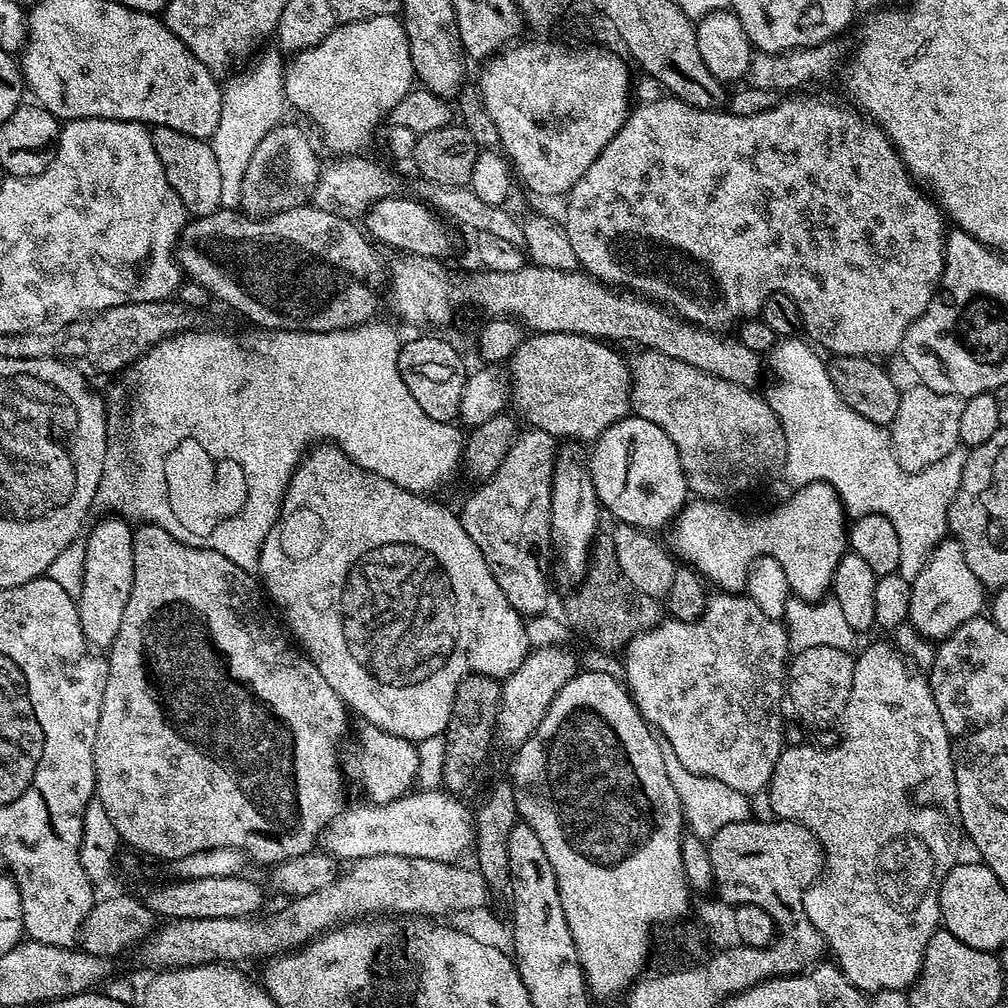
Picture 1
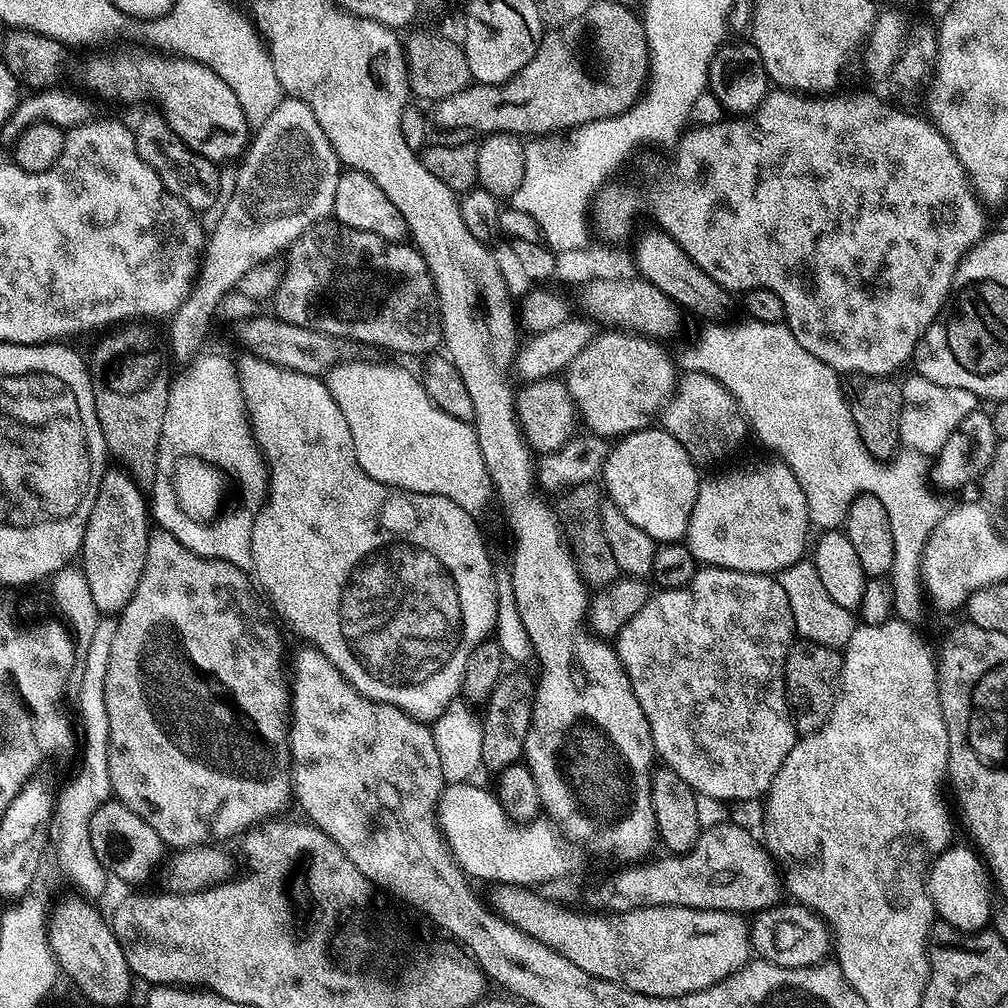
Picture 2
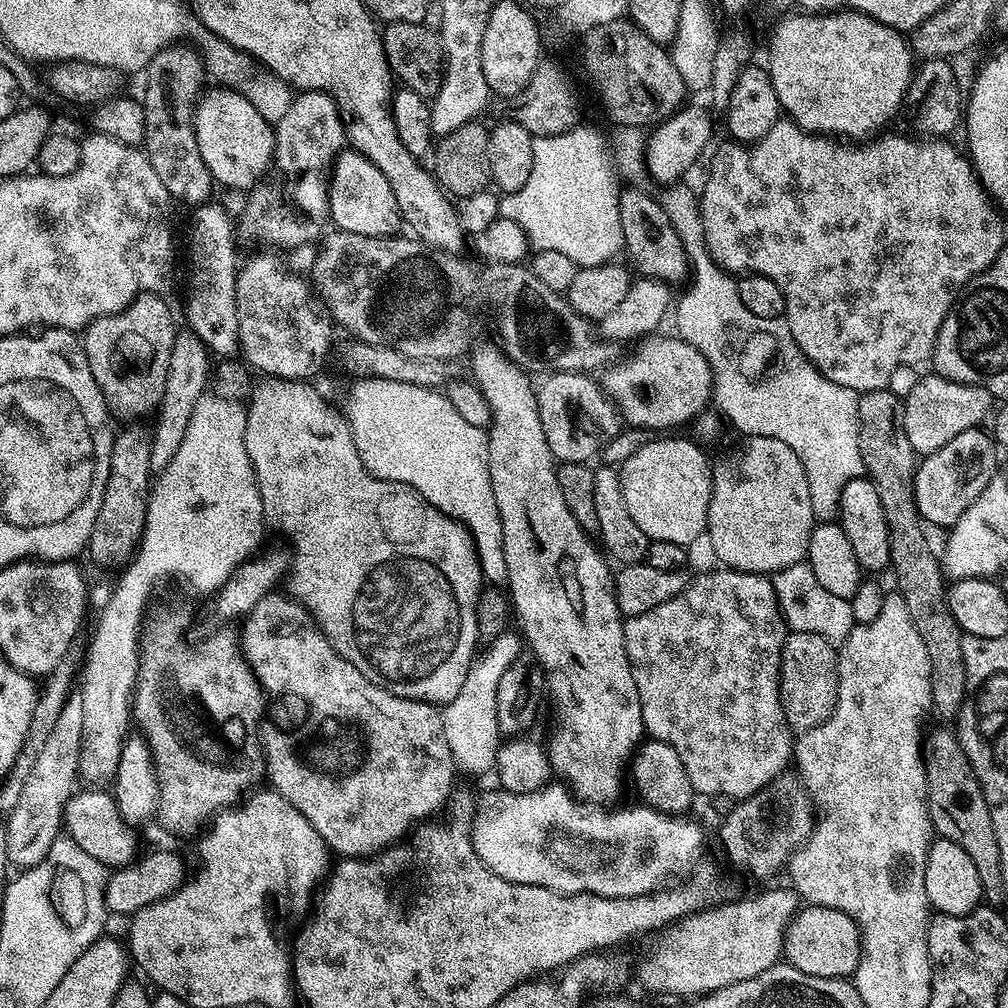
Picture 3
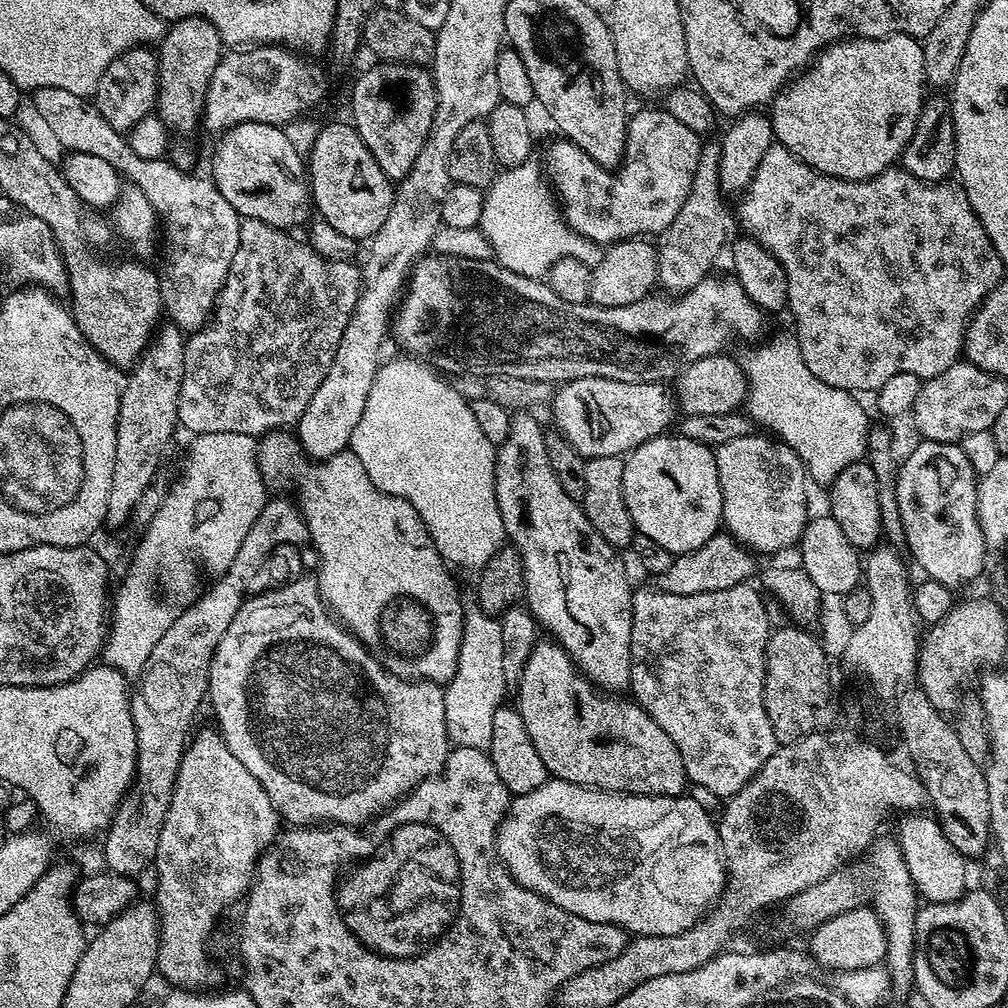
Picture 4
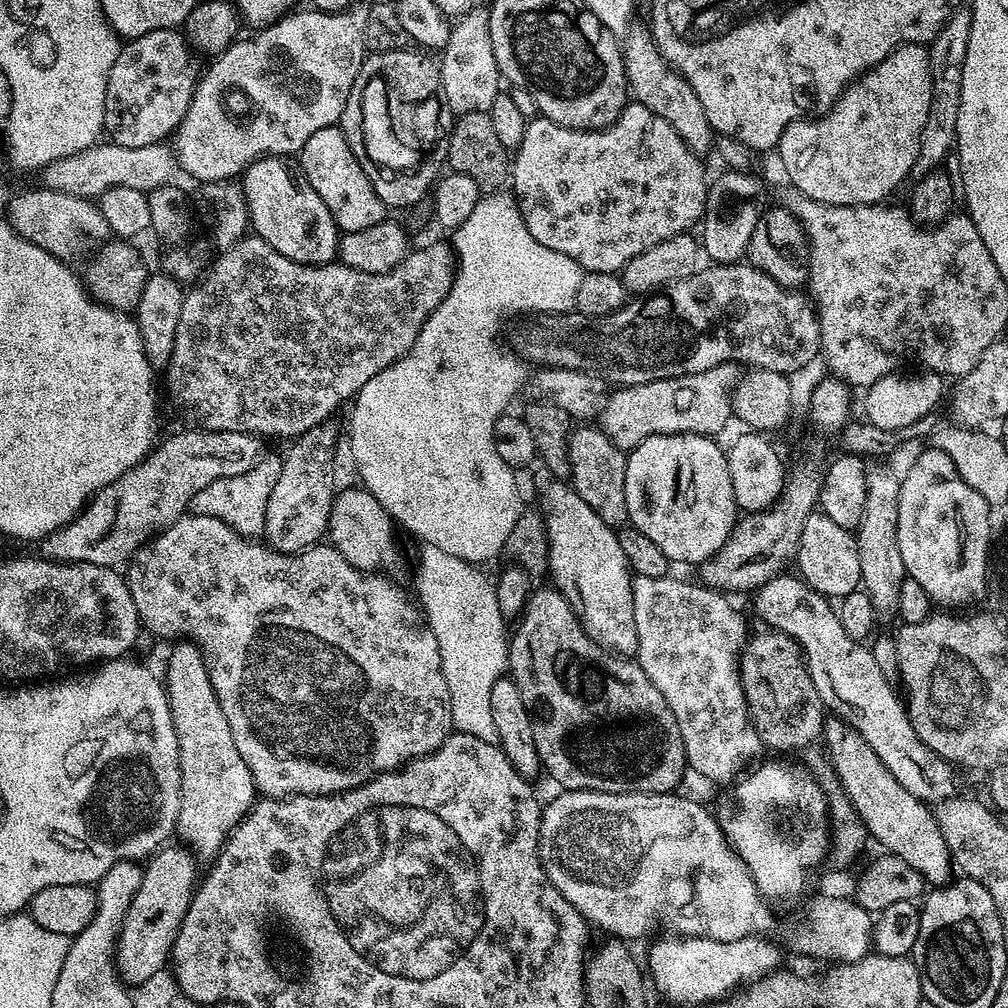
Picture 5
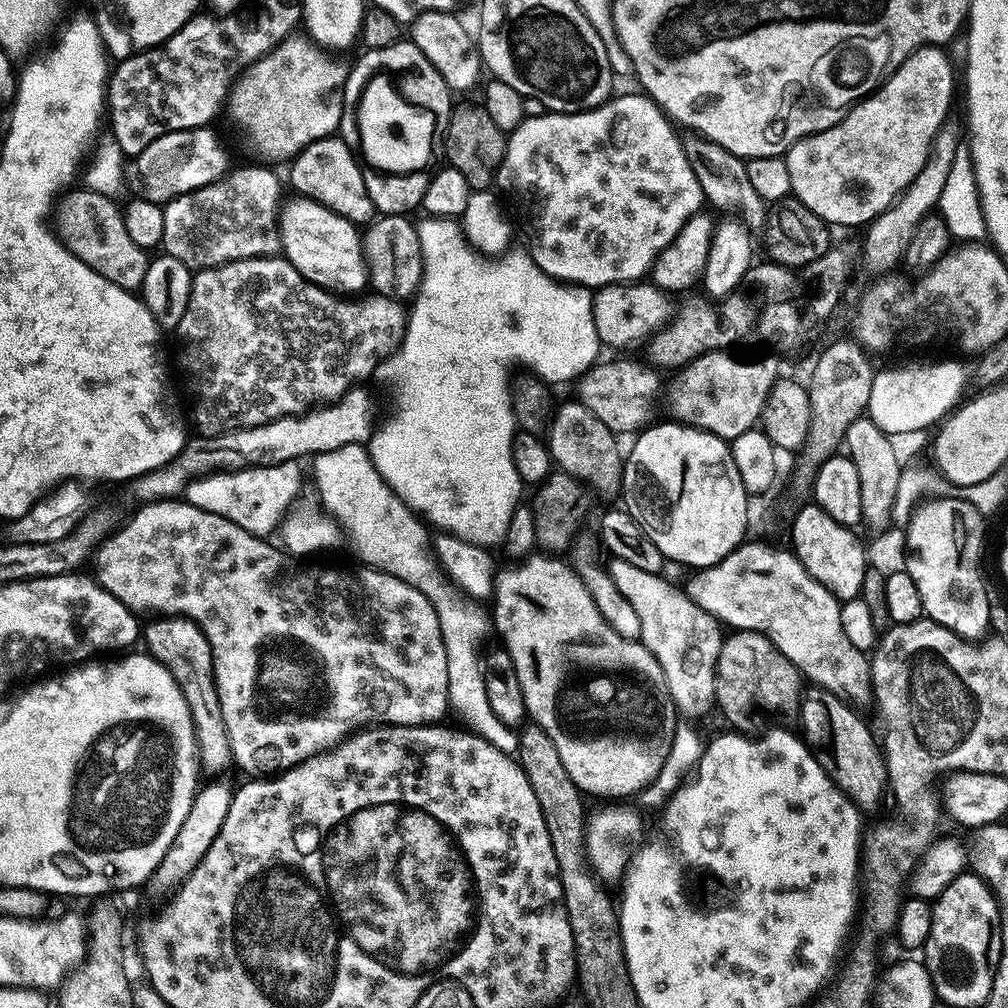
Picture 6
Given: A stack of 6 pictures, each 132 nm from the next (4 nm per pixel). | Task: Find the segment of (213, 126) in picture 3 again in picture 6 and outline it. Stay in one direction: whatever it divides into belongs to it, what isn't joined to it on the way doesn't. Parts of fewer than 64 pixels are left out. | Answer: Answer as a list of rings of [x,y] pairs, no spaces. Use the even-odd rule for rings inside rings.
[[[292,198],[283,205],[280,210],[280,247],[283,259],[289,260],[293,266],[319,288],[326,288],[337,294],[360,294],[365,291],[369,283],[369,270],[364,261],[361,248],[361,233],[357,225],[350,223],[346,218],[339,216],[337,212],[331,212],[329,208],[323,208],[317,200],[307,198]]]

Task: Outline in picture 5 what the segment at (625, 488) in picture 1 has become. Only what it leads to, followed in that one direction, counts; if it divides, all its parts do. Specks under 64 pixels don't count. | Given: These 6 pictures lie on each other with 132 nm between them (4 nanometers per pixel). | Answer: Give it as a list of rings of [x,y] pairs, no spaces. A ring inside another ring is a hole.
[[[670,435],[670,436],[650,436],[641,439],[640,443],[635,445],[627,453],[628,465],[626,466],[626,510],[628,511],[628,520],[631,527],[642,530],[642,534],[646,534],[646,538],[650,538],[650,542],[654,542],[658,546],[658,550],[662,550],[662,554],[666,554],[669,562],[676,560],[680,564],[693,564],[699,566],[705,560],[709,560],[712,555],[719,550],[722,542],[726,542],[726,538],[730,534],[730,530],[735,526],[738,519],[738,509],[736,507],[736,499],[734,498],[734,486],[730,486],[730,470],[728,469],[728,457],[725,449],[719,448],[715,444],[716,440],[707,436],[696,435]]]

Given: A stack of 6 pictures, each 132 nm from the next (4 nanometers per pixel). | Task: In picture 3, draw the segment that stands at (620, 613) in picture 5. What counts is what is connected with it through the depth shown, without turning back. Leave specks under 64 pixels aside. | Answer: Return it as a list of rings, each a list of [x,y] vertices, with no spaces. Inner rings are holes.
[[[499,346],[493,348],[473,347],[470,352],[472,356],[471,379],[482,390],[486,402],[490,406],[492,423],[486,429],[488,438],[488,465],[490,466],[490,482],[494,486],[494,502],[498,502],[498,514],[502,518],[502,542],[506,550],[506,570],[508,571],[507,591],[510,593],[515,619],[520,620],[524,627],[522,631],[523,639],[536,663],[542,669],[546,677],[546,688],[552,691],[552,700],[556,703],[556,729],[552,732],[552,737],[546,740],[546,751],[548,761],[552,763],[553,773],[570,789],[577,800],[585,804],[597,806],[612,806],[617,803],[620,791],[626,784],[626,769],[645,735],[644,723],[642,722],[642,702],[638,698],[638,686],[634,682],[634,674],[630,666],[630,658],[626,654],[626,642],[624,641],[624,620],[620,614],[620,607],[616,601],[616,582],[613,569],[608,569],[609,561],[605,553],[594,543],[593,537],[578,526],[578,518],[570,514],[570,506],[566,506],[562,498],[562,490],[558,490],[558,478],[556,477],[557,461],[554,459],[550,446],[546,442],[546,433],[542,430],[542,418],[538,418],[538,406],[536,405],[536,388],[534,380],[527,376],[521,365],[514,363],[511,358],[504,353],[504,349]]]

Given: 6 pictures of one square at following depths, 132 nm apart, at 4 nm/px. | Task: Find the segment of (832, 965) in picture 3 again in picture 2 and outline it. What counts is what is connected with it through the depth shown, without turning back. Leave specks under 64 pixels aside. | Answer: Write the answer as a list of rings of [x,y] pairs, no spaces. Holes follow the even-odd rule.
[[[781,902],[755,913],[748,925],[748,943],[759,959],[787,968],[811,968],[821,963],[833,947],[828,925],[815,912],[795,902]]]

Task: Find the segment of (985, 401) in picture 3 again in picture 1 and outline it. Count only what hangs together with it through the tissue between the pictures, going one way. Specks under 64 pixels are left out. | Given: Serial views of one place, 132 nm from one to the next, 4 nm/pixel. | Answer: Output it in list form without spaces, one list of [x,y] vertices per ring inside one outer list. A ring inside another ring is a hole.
[[[917,383],[916,388],[904,388],[900,393],[898,414],[890,425],[892,453],[898,458],[898,466],[907,472],[921,472],[934,462],[942,462],[950,450],[961,447],[958,434],[965,397],[954,394],[938,394],[924,384]]]

